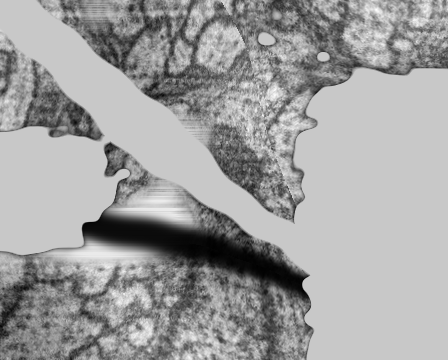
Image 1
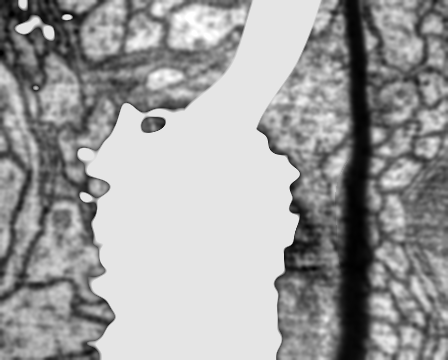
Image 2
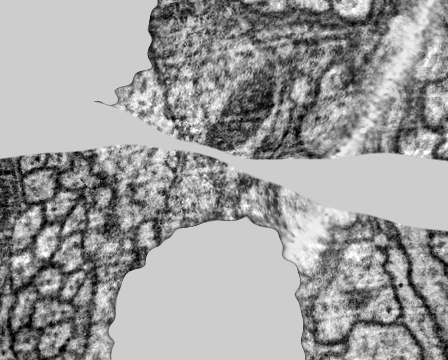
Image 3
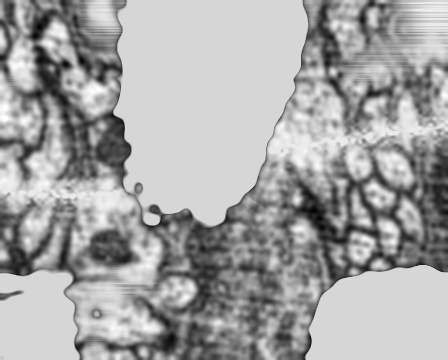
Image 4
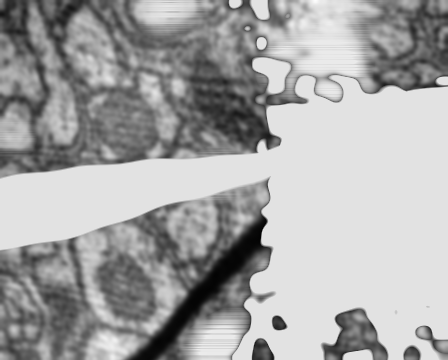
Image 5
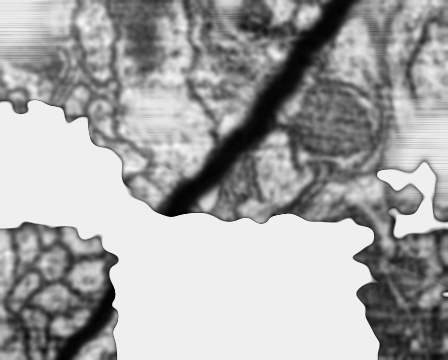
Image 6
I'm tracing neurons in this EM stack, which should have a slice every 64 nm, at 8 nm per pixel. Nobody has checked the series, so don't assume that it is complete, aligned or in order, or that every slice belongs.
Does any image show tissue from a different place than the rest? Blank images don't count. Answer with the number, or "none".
none

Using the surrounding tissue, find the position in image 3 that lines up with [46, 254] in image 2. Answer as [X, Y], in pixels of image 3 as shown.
[379, 294]

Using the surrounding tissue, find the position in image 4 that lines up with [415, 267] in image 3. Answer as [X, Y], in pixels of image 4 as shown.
[45, 220]

